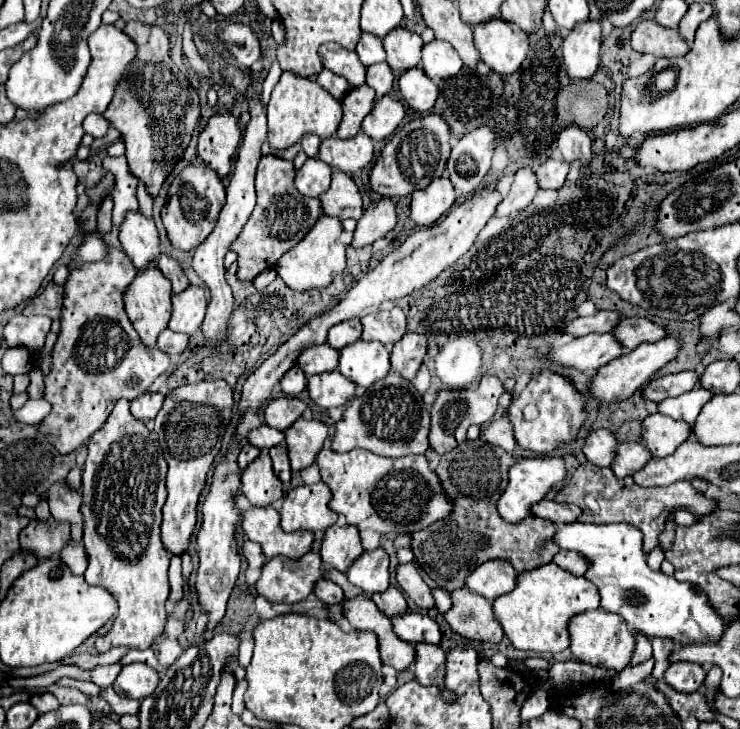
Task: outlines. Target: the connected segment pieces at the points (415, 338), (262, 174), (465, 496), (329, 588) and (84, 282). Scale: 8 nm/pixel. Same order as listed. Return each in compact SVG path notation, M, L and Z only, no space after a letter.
M406 333L392 349L392 369L412 381L426 357L426 335Z
M274 155L262 157L258 171L256 171L258 203L256 203L248 223L244 225L242 233L238 235L238 239L232 245L232 249L238 253L236 277L242 283L252 283L256 279L256 275L260 275L262 271L274 269L276 261L280 261L280 257L286 251L296 247L296 243L300 243L304 239L304 235L308 235L308 231L316 225L316 219L320 219L320 215L322 215L320 199L300 195L296 191L294 177L296 177L296 171L292 167L292 161L284 161Z
M464 441L442 455L436 473L446 493L454 499L454 511L448 519L440 519L428 529L412 533L414 557L440 589L448 593L462 589L466 577L478 565L492 559L504 559L518 573L524 573L550 563L560 551L560 547L552 543L552 533L556 533L552 521L528 517L522 523L508 523L496 511L496 503L508 485L508 469L512 463L516 463L516 459L510 453L484 441Z
M320 579L320 583L316 583L316 587L314 587L314 593L326 605L338 605L344 599L342 589L336 583L332 583L330 579Z
M108 247L104 261L86 263L70 271L70 279L64 285L62 331L52 351L50 373L44 377L44 399L52 405L52 411L36 423L36 429L52 439L60 455L76 451L96 433L120 397L136 399L170 367L166 353L148 349L140 341L124 311L122 295L136 273L136 267L124 253Z

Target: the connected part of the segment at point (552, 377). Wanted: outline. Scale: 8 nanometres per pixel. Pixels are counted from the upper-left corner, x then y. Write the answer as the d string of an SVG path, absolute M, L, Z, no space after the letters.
M542 371L538 375L532 375L522 393L512 399L508 407L508 419L516 443L522 449L534 451L536 455L550 455L552 451L576 441L580 427L588 419L586 407L588 399L576 391L570 377L564 377L554 371Z

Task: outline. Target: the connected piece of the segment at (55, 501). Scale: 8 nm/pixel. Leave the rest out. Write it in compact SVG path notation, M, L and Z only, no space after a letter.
M54 483L48 491L48 505L56 521L70 523L72 541L82 541L82 527L84 527L84 519L80 513L82 495L68 491L66 483Z

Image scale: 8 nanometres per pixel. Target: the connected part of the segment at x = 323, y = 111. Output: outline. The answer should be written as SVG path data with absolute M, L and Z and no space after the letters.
M284 71L276 83L268 103L268 143L272 149L288 149L306 133L316 133L320 139L332 137L342 121L342 107L328 91L316 81L302 79L290 71Z

